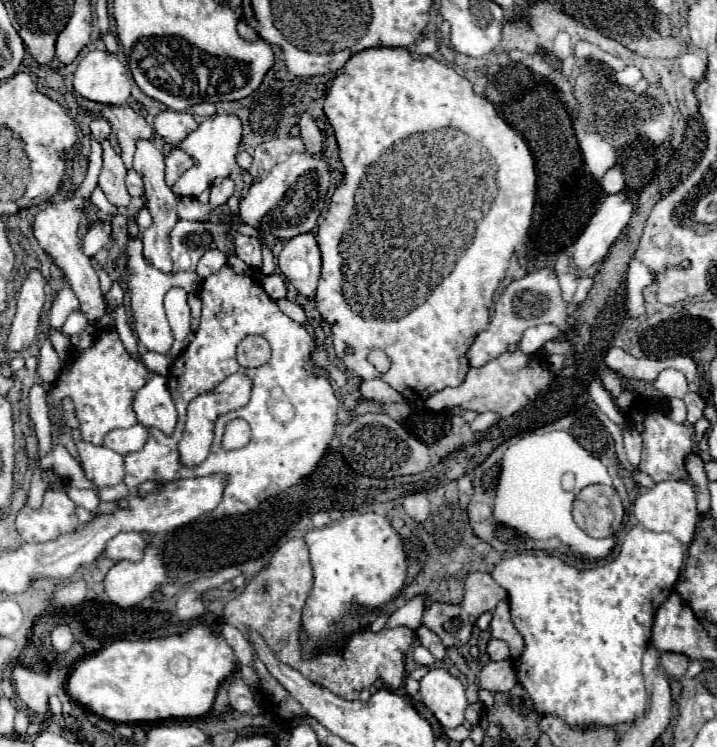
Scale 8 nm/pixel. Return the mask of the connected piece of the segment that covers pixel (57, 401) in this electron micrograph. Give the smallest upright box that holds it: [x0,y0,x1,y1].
[46,330,150,460]

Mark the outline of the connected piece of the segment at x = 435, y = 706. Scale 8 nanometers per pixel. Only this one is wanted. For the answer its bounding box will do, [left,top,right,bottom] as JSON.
[420,668,468,728]

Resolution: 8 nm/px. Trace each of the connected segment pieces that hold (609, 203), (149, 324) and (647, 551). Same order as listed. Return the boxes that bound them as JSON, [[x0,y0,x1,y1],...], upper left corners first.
[[572,190,634,270],[126,238,200,354],[490,526,686,730]]

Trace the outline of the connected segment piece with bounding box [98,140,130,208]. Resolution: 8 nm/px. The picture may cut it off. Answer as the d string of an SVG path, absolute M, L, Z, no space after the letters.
M102 140L100 144L104 148L104 168L100 172L98 186L104 190L104 194L110 200L110 204L114 204L116 208L128 206L130 194L128 194L128 190L124 186L126 168L122 164L122 158L114 152L114 148L110 146L108 140Z

